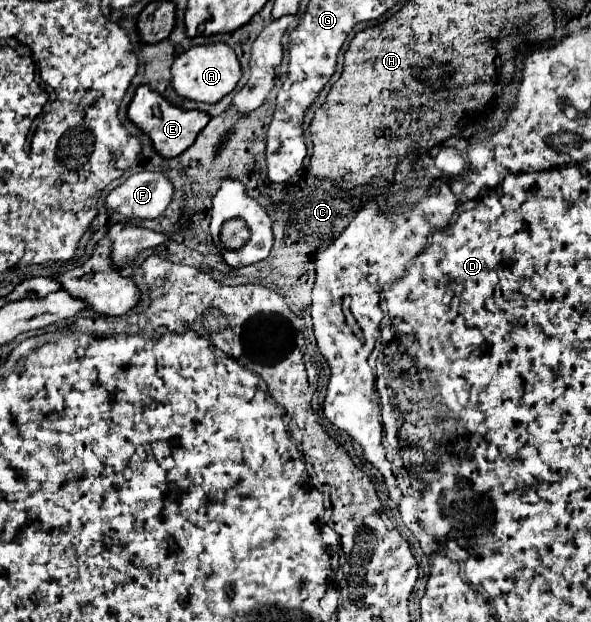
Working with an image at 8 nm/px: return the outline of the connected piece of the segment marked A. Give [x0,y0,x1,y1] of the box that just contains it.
[172,43,242,103]

